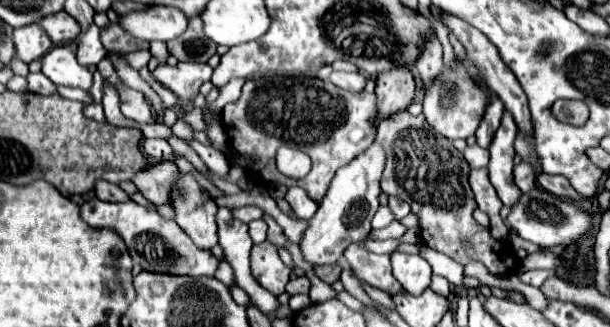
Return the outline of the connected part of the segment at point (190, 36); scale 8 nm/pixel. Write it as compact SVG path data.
M189 18L187 30L167 42L169 54L183 62L207 62L215 54L215 48L217 44L205 38L199 18Z

